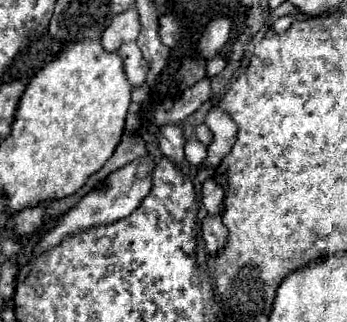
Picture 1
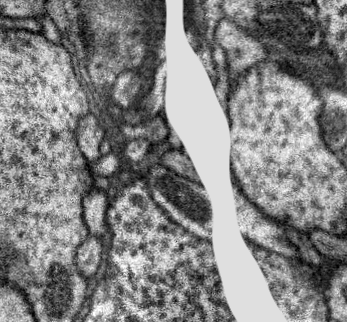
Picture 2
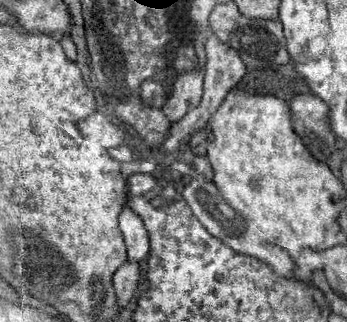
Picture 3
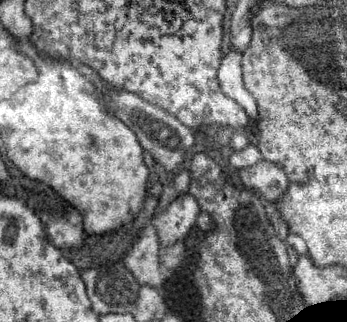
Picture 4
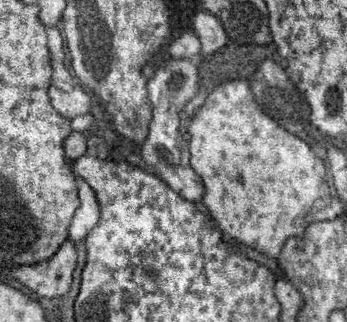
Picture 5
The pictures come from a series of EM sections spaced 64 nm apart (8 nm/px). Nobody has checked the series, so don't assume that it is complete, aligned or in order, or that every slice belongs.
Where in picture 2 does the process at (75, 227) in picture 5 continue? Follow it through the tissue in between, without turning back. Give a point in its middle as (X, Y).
(94, 204)

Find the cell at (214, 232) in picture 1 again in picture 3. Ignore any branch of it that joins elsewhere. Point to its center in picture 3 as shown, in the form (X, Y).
(126, 279)

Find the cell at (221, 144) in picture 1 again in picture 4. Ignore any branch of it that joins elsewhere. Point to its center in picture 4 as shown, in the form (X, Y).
(268, 179)

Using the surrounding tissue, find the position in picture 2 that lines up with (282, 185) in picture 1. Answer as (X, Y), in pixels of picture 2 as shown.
(37, 189)

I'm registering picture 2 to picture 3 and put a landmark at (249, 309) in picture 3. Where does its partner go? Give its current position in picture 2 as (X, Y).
(203, 294)

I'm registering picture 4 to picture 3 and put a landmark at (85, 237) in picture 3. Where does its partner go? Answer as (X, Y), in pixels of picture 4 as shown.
(281, 78)

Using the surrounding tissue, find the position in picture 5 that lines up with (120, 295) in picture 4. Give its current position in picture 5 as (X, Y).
(236, 9)

